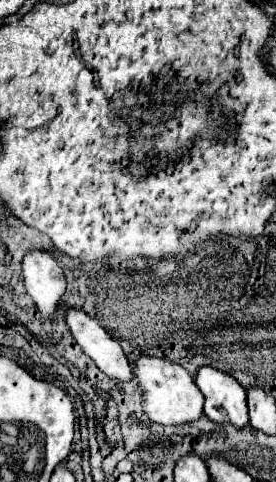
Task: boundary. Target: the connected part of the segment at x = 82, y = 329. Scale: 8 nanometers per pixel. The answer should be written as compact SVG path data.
M67 309L65 321L75 343L97 363L97 367L107 377L119 381L133 379L129 359L125 357L121 345L95 319L91 319L83 309Z

